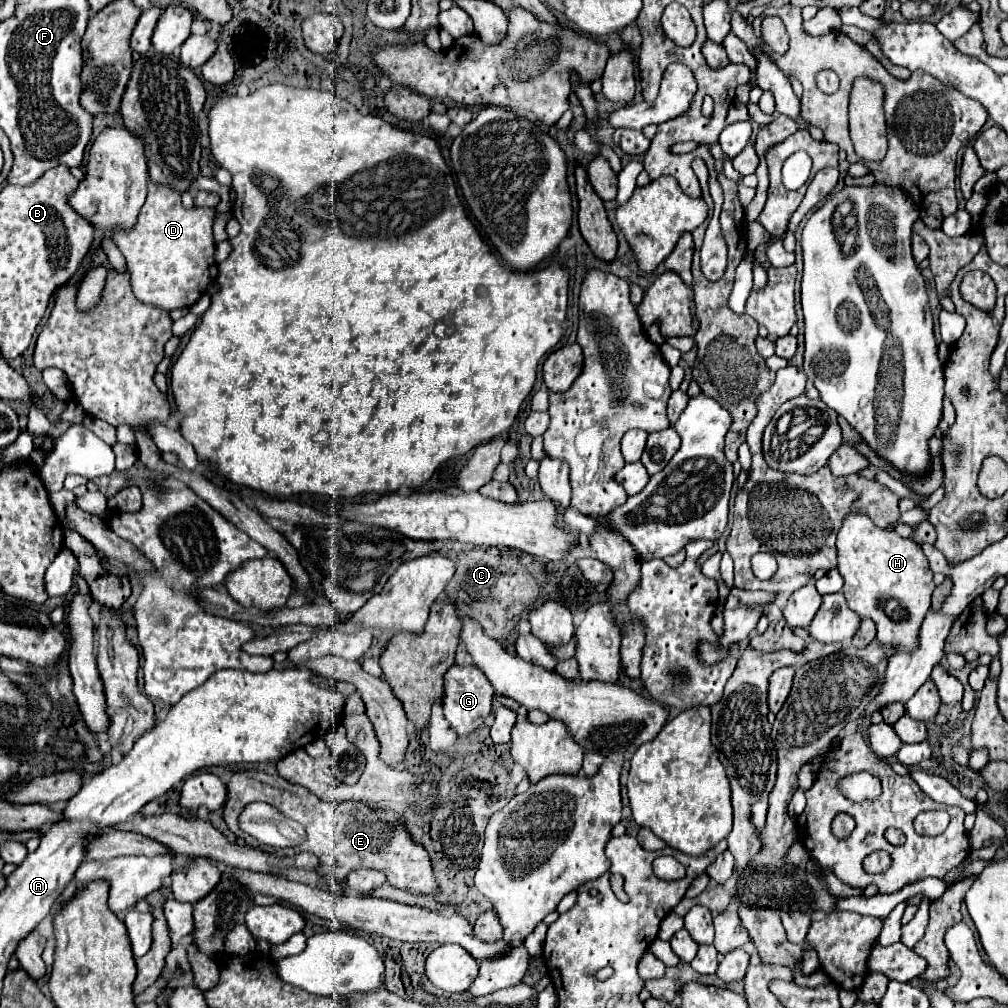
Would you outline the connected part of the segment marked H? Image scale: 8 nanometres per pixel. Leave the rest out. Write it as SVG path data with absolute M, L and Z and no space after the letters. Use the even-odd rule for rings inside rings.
M849 514L837 536L837 550L837 570L845 578L843 594L849 608L877 624L877 640L883 646L915 650L919 626L931 608L931 594L935 590L933 572L921 546L911 538L877 528L865 514ZM893 604L899 608L887 608Z

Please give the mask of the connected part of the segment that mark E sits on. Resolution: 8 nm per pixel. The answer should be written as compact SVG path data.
M255 770L235 772L228 781L227 788L228 799L223 809L225 822L233 834L245 838L245 842L251 846L257 846L259 842L249 834L245 834L243 830L239 830L239 816L243 808L251 802L267 802L273 808L277 808L283 816L305 826L307 832L305 842L291 848L279 848L279 850L273 848L269 852L275 852L279 856L293 856L297 852L309 850L319 856L321 874L307 872L307 870L283 870L281 874L285 878L319 886L319 882L345 882L351 870L373 868L385 872L387 882L391 886L399 886L401 890L411 890L415 894L439 894L439 886L431 870L429 854L425 852L423 846L411 840L405 826L399 822L399 814L395 812L381 814L367 802L339 802L339 804L323 802L303 786L291 784L277 774L269 776L265 772L255 772Z

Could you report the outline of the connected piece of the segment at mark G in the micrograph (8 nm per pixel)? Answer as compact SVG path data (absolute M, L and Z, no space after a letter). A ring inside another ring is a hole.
M457 664L451 666L445 674L445 690L443 690L443 710L451 728L459 736L469 736L471 732L481 728L491 712L493 694L495 692L491 682L477 666L457 666Z

